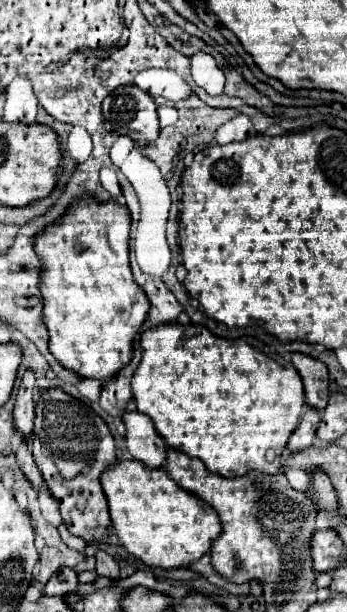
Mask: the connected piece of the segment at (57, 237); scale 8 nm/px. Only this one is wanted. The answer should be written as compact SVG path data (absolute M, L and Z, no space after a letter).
M85 197L73 205L57 223L47 227L35 239L35 253L43 263L41 293L43 293L43 321L49 329L49 351L69 371L83 379L113 379L121 367L129 365L133 357L133 339L149 313L149 299L135 283L129 267L129 211L111 201L95 203Z

